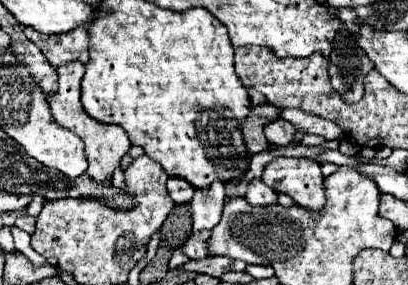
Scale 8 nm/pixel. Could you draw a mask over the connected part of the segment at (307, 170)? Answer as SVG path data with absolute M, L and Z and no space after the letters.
M273 158L263 168L263 182L275 192L289 194L299 206L319 210L325 206L323 174L319 162L311 158Z

